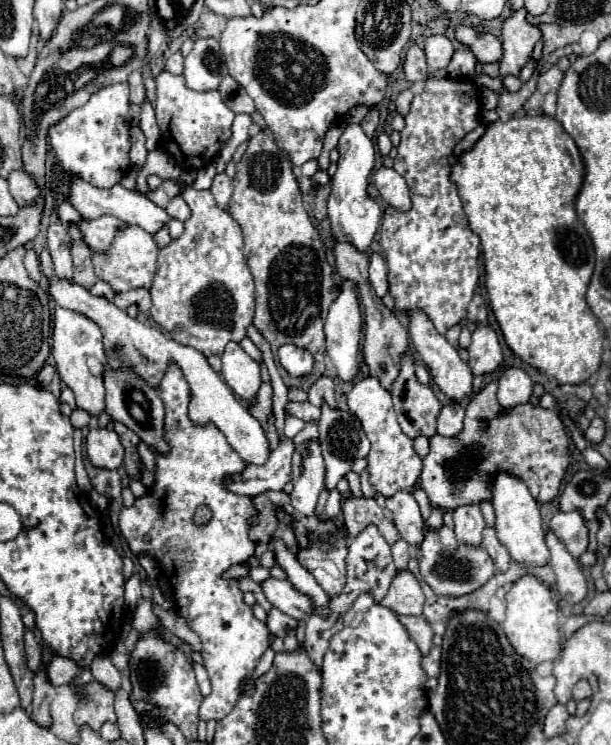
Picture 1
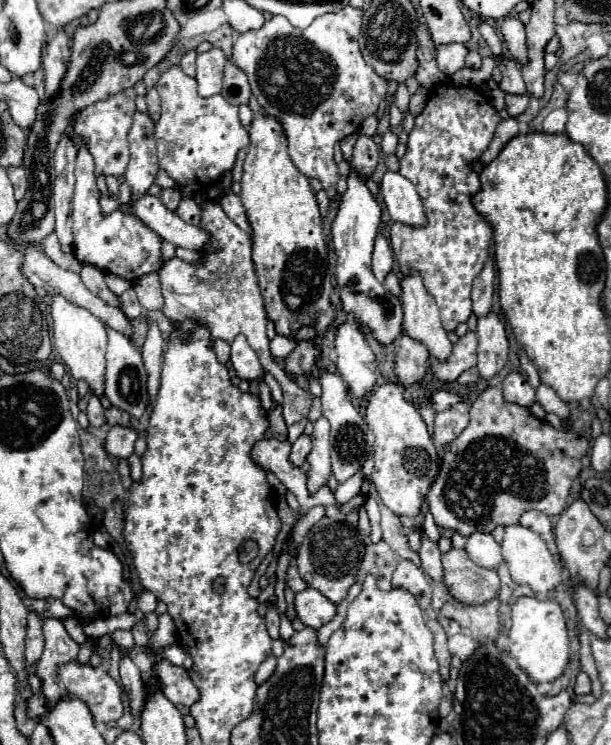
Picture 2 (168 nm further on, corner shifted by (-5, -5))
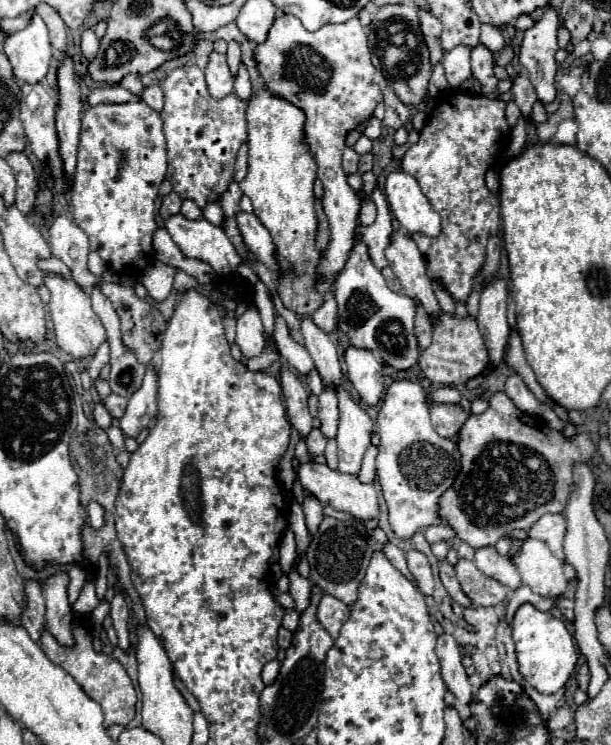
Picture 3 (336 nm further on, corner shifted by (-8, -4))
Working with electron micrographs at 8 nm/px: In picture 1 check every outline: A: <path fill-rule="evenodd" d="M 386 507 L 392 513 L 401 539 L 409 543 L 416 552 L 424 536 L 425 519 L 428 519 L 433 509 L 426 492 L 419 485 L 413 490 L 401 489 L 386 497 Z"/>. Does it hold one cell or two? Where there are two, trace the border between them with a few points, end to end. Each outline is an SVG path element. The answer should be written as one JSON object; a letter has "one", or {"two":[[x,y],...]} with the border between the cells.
{"A":{"two":[[413,490],[413,498],[424,520]]}}

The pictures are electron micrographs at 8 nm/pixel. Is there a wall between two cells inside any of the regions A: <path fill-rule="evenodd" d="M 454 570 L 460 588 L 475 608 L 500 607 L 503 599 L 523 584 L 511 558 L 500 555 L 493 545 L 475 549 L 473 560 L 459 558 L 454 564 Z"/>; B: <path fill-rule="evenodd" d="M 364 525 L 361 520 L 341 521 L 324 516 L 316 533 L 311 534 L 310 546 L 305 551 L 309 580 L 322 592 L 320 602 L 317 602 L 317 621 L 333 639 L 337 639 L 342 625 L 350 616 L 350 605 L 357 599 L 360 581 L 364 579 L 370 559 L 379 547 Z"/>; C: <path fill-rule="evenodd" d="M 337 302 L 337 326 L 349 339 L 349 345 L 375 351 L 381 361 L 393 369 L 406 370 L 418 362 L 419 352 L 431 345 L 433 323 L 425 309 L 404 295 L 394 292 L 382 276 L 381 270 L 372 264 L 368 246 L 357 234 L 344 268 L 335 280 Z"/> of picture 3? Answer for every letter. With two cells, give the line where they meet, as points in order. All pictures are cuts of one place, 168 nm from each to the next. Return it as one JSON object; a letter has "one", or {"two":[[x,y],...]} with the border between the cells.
{"A":{"two":[[473,560],[485,574],[499,580],[511,591]]},"B":{"two":[[322,593],[327,592],[349,606]]},"C":{"two":[[415,304],[412,332],[419,351]]}}

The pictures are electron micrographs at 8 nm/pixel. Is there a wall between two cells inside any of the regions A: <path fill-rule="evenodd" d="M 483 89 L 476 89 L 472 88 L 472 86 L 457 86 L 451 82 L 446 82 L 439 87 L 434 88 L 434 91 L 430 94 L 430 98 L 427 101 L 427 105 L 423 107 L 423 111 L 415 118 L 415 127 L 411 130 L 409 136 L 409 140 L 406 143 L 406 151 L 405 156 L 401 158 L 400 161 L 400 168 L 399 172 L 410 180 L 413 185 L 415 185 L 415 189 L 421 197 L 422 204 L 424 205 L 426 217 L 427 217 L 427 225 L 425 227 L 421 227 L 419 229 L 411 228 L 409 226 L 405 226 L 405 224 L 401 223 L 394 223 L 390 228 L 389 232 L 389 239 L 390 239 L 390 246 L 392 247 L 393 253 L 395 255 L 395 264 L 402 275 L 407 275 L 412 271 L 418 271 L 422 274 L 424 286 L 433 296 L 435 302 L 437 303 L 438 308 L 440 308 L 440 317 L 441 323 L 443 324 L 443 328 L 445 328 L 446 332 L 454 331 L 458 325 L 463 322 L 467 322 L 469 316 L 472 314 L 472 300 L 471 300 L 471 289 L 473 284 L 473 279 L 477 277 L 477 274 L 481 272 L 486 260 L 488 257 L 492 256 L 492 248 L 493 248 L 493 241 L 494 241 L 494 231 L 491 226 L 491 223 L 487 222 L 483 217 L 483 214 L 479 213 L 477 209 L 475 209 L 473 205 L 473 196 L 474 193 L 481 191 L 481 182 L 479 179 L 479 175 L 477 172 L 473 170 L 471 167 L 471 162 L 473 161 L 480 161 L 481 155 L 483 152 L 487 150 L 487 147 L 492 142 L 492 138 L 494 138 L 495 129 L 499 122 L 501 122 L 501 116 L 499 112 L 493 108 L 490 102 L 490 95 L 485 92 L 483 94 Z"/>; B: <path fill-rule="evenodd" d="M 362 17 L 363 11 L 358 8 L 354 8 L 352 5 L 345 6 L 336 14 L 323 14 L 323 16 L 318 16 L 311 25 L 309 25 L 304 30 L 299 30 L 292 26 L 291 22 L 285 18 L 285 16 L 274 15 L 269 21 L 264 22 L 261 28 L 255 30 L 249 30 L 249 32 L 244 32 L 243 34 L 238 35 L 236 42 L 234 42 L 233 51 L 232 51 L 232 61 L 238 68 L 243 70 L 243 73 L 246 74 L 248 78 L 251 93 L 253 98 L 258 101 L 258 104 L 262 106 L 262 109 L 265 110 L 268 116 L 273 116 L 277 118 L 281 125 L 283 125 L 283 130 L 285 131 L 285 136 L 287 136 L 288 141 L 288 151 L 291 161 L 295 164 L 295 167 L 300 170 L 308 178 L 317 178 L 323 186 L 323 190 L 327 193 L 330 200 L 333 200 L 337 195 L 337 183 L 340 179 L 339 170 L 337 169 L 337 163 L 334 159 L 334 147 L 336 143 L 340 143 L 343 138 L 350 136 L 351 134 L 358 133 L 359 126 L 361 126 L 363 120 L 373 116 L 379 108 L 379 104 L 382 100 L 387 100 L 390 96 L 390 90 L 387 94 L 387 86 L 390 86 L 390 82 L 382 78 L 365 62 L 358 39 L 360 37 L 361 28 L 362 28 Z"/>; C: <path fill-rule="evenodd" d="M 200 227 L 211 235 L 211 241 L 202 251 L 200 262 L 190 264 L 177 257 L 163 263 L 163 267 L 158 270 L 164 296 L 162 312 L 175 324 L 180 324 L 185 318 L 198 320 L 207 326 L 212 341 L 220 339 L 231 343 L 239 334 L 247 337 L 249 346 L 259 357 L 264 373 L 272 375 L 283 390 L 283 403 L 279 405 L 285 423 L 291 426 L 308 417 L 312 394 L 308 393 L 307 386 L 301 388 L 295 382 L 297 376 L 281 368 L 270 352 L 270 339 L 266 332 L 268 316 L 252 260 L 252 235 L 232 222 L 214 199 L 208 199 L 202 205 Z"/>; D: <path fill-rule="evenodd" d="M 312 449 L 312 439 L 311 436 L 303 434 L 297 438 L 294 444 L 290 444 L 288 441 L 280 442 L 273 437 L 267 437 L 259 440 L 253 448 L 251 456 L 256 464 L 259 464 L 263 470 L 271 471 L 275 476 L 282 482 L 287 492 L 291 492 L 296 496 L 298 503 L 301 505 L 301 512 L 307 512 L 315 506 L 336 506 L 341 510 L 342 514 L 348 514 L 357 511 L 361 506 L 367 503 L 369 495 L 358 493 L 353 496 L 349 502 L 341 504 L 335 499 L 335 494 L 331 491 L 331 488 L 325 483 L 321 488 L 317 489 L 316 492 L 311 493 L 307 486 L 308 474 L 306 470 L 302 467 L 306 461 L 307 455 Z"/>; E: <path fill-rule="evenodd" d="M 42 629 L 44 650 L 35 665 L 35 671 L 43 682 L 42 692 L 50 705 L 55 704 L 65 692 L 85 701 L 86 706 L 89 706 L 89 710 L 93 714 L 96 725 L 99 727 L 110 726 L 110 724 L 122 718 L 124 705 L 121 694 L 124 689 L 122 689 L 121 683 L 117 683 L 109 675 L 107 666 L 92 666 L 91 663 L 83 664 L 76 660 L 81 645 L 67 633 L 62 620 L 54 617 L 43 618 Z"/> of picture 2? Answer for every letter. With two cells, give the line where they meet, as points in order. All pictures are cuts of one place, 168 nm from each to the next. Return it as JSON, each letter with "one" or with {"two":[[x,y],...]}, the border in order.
{"A":"one","B":"one","C":"one","D":{"two":[[292,444],[289,450],[289,459],[295,465],[301,467]]},"E":{"two":[[75,660],[71,659],[62,663],[56,670],[56,679],[64,691]]}}

